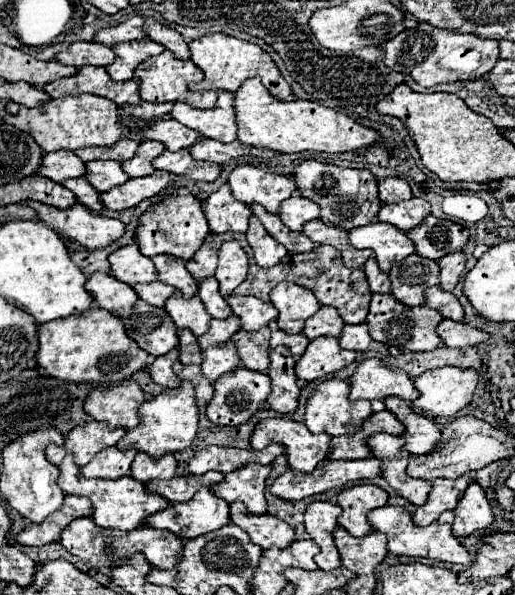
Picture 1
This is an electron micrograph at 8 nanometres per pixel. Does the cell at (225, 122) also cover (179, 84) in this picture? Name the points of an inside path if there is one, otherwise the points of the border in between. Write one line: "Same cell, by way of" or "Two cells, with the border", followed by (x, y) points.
Two cells, with the border (174, 102), (186, 103), (187, 105), (190, 105), (191, 107), (196, 107), (197, 109), (209, 110), (215, 106), (215, 103), (217, 103), (218, 92)

